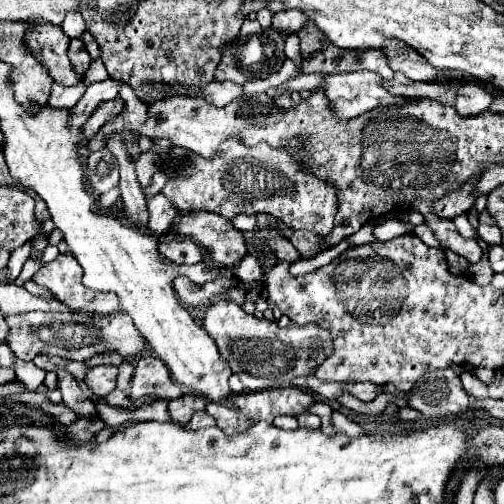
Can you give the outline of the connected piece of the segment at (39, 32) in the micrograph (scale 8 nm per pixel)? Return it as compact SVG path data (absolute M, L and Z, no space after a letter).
M31 23L35 31L27 35L27 47L35 51L35 57L45 65L49 75L59 85L75 85L81 77L75 75L71 63L67 59L69 37L61 31L61 27L51 23Z

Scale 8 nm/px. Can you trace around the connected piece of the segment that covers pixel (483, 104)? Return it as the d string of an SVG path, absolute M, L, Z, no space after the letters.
M469 83L457 93L455 109L459 111L459 115L471 117L471 115L481 115L483 111L487 111L491 103L493 103L493 97L487 89L479 87L477 83Z

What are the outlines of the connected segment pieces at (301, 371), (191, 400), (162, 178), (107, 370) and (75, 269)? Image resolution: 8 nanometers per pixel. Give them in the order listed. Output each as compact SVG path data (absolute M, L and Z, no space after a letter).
M221 301L211 305L203 317L205 331L213 337L221 357L229 363L233 373L239 375L247 391L287 387L295 377L307 377L315 373L313 361L323 361L331 355L331 333L319 325L287 325L285 329L277 321L255 319L247 315L237 303Z
M185 395L181 399L169 401L169 413L177 423L187 423L191 419L191 413L197 409L205 409L207 399L201 395Z
M158 170L152 178L151 181L151 185L149 188L144 188L142 187L142 191L145 195L145 197L149 197L149 195L155 195L157 194L159 191L162 190L162 188L164 187L164 185L167 183L169 177L167 174L162 174L162 172L160 170Z
M99 365L89 369L85 383L91 387L95 395L105 397L115 389L115 379L117 379L117 369L113 365Z
M59 253L55 261L45 263L33 275L33 281L47 287L71 311L87 313L117 313L119 297L115 293L101 293L83 287L83 271L71 253Z

